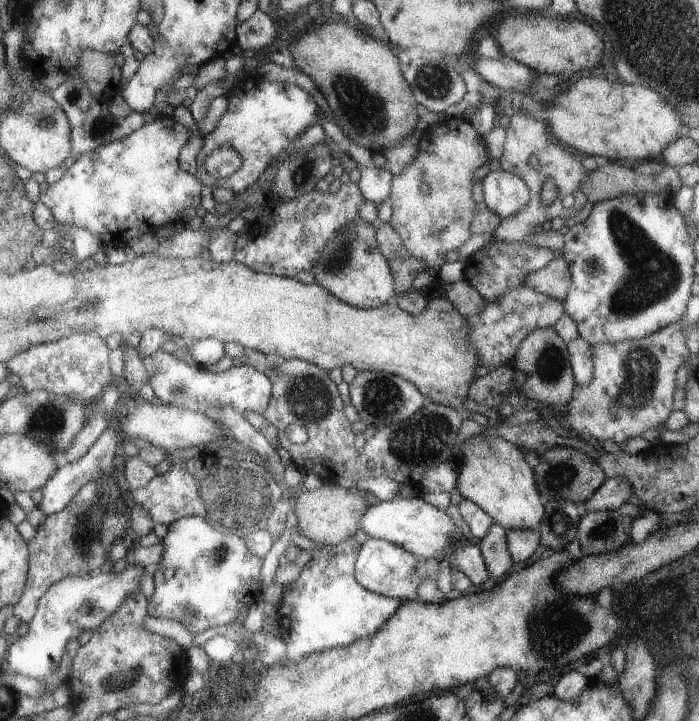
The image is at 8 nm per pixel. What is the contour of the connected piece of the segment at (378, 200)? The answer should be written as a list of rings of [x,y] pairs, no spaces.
[[[369,165],[360,168],[362,176],[359,189],[362,190],[363,197],[377,208],[381,207],[392,198],[395,176],[385,167],[376,168]]]

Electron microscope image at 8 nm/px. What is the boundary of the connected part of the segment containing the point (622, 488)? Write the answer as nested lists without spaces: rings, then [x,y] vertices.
[[[614,476],[605,479],[603,484],[581,503],[581,506],[585,508],[585,512],[617,509],[631,496],[632,490],[631,484],[625,478]]]

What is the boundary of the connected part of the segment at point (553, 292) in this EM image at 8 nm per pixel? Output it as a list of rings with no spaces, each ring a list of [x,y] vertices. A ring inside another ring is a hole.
[[[556,255],[540,270],[530,273],[522,284],[551,298],[551,300],[561,302],[570,286],[568,265]]]

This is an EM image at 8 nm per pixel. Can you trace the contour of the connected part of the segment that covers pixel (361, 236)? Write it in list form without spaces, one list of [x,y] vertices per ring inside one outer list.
[[[358,218],[354,223],[342,227],[330,240],[318,257],[313,268],[316,281],[339,300],[364,309],[376,309],[394,301],[397,296],[394,288],[394,274],[390,261],[381,251],[378,242],[379,222],[367,222]]]

